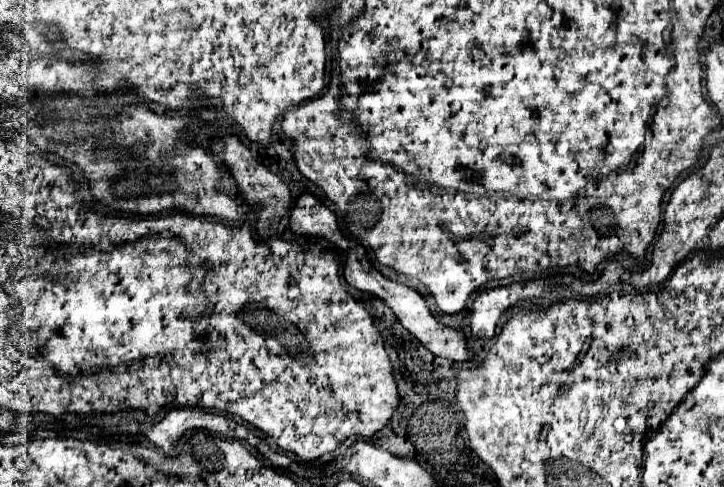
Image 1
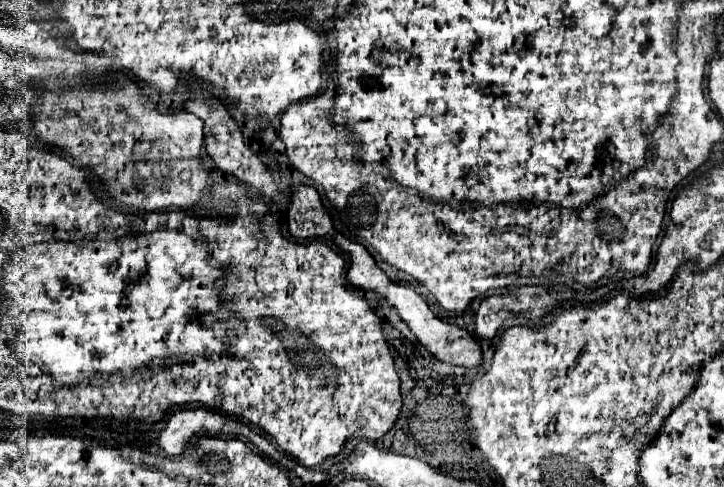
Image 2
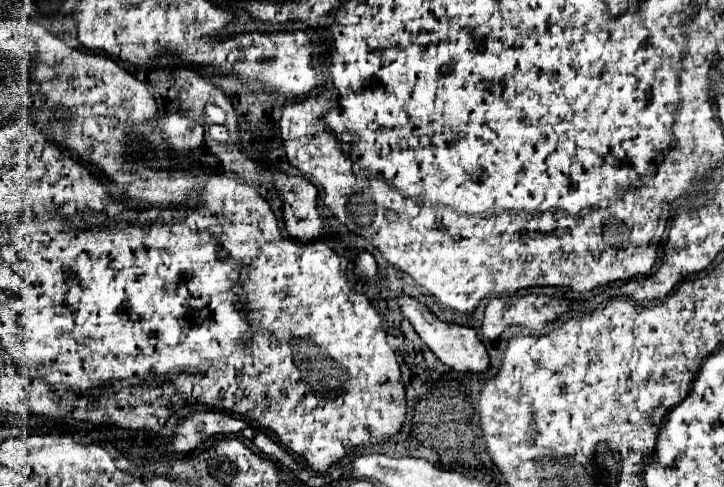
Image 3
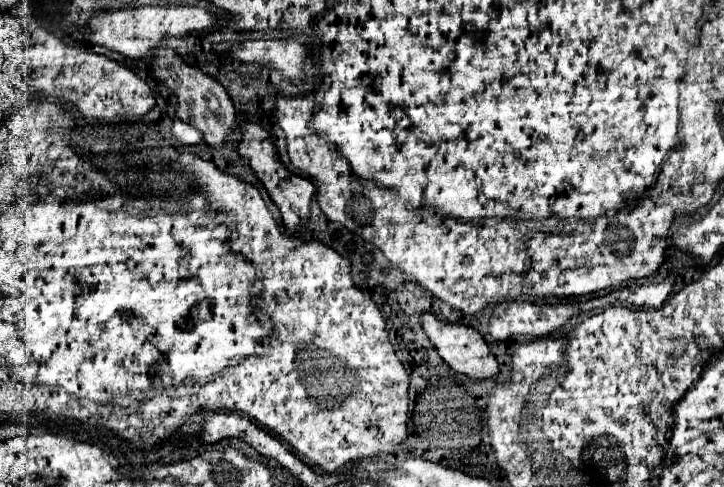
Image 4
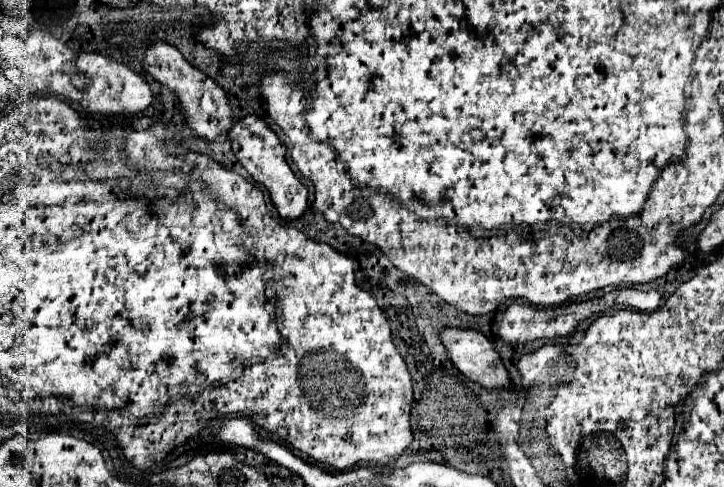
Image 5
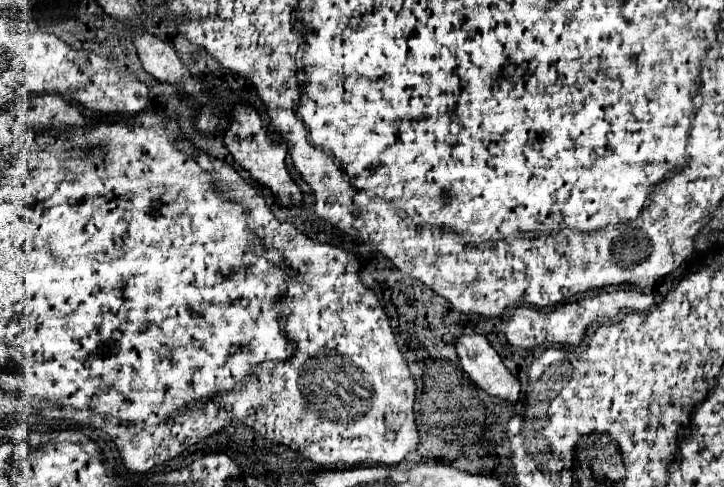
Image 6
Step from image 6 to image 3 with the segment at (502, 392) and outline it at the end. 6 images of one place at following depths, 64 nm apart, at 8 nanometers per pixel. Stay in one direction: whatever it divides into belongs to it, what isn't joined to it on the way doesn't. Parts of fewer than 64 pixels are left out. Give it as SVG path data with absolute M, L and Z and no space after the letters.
M398 294L398 302L400 302L400 310L402 314L410 320L410 324L414 326L416 334L422 338L422 342L450 368L458 370L458 372L484 372L488 368L488 354L484 344L480 342L476 330L468 328L468 326L458 326L458 324L446 324L442 320L438 320L426 304L418 302L414 296L408 294Z

